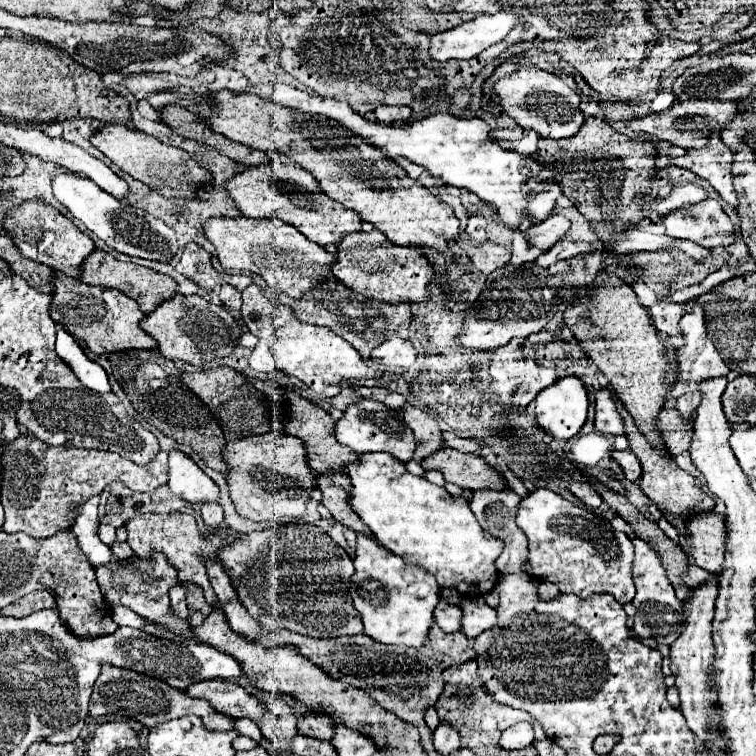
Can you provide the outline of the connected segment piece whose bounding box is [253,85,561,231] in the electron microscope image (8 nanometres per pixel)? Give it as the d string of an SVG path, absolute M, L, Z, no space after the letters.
M259 85L259 87L253 87L253 93L297 111L319 113L329 119L335 119L347 129L351 129L353 133L357 133L359 137L363 137L365 141L369 141L371 145L375 145L379 151L387 155L403 155L407 161L425 167L433 177L443 179L443 183L459 187L459 189L469 189L471 193L481 197L485 203L491 203L497 209L499 219L507 223L509 227L513 227L515 231L519 231L519 223L523 221L523 217L529 217L533 221L547 219L557 197L561 195L561 187L557 183L547 183L551 187L547 193L537 193L537 195L527 197L523 193L523 185L527 177L519 169L523 165L531 165L533 175L537 175L543 169L543 165L537 163L533 157L523 157L519 153L501 149L497 141L489 139L489 125L477 117L465 121L449 113L435 113L421 121L413 121L405 129L401 129L397 125L371 123L363 119L361 115L357 115L343 101L311 95L289 85Z

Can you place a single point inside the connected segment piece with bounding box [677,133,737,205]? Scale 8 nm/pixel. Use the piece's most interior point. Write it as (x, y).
(713, 162)

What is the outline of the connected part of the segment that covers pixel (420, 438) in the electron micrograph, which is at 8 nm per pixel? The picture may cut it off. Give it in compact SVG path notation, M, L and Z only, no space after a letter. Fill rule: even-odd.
M405 403L401 409L403 409L403 419L413 429L413 435L417 441L415 458L406 463L406 468L409 473L423 477L424 469L421 467L421 459L427 457L429 453L435 453L437 447L443 447L443 437L441 437L437 421L431 415L427 415L425 411L409 403Z

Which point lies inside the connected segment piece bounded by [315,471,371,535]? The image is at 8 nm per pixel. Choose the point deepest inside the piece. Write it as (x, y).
(334, 485)

